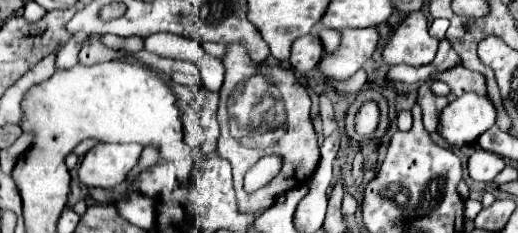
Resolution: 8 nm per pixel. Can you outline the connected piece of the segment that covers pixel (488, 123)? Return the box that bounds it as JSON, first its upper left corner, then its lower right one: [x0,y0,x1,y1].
[437,94,495,146]

